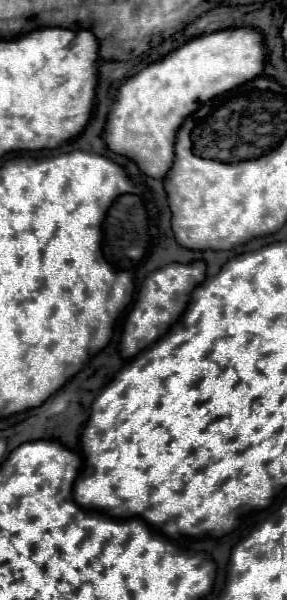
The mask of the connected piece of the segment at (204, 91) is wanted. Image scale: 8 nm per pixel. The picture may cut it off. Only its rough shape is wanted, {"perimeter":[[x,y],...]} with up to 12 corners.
{"perimeter":[[258,30],[198,36],[120,86],[114,154],[164,178],[176,128],[254,80]]}

